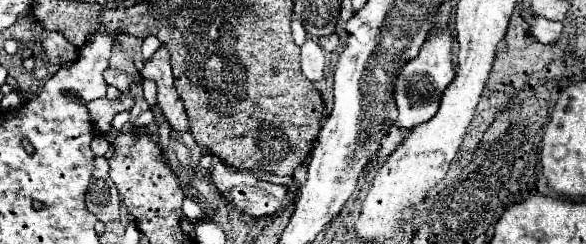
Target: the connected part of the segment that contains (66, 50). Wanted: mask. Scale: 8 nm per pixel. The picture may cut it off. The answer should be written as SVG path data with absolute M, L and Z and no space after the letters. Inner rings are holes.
M43 31L41 45L43 45L43 51L45 51L47 57L49 57L49 63L55 63L55 65L71 63L71 61L75 61L75 57L77 57L77 53L79 53L79 49L73 47L71 41L67 41L61 33Z

